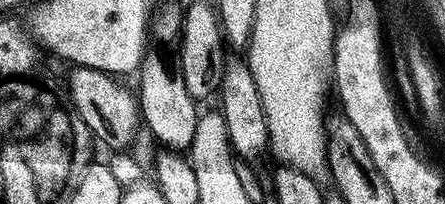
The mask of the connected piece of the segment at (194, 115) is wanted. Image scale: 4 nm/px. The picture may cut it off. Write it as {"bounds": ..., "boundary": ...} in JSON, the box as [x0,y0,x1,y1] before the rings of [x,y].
{"bounds":[138,52,200,151],"boundary":[[[154,52],[147,53],[138,71],[140,90],[138,89],[139,111],[153,136],[171,151],[187,151],[196,132],[196,122],[200,115],[196,101],[188,94],[183,82],[183,74],[177,65],[170,62],[164,64],[162,58]]]}

